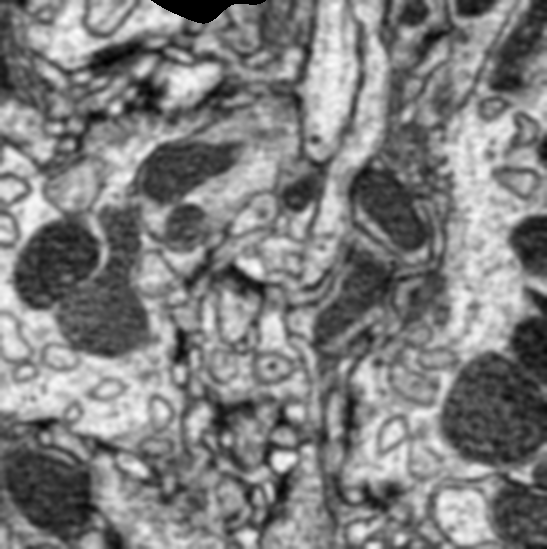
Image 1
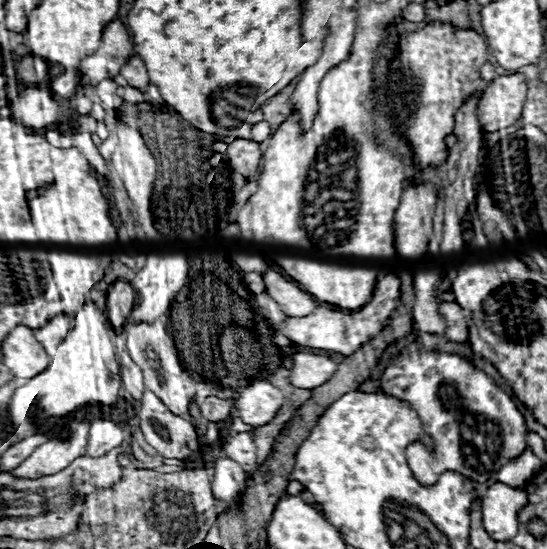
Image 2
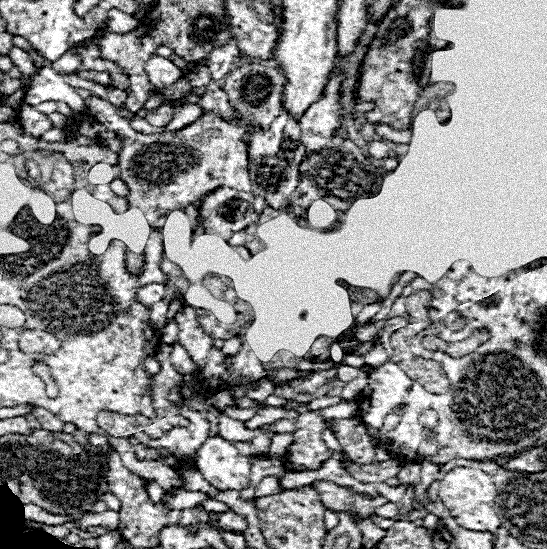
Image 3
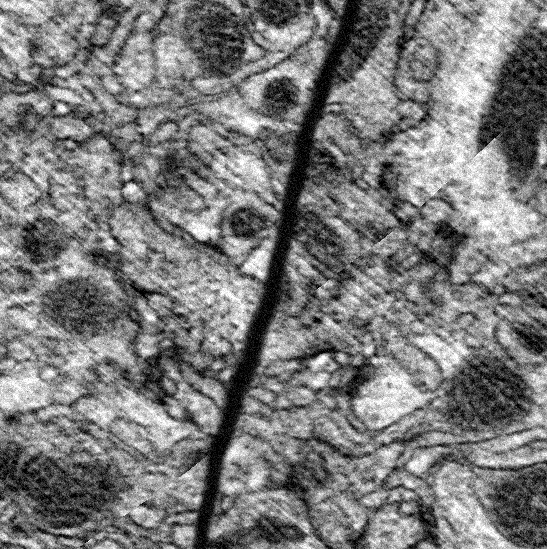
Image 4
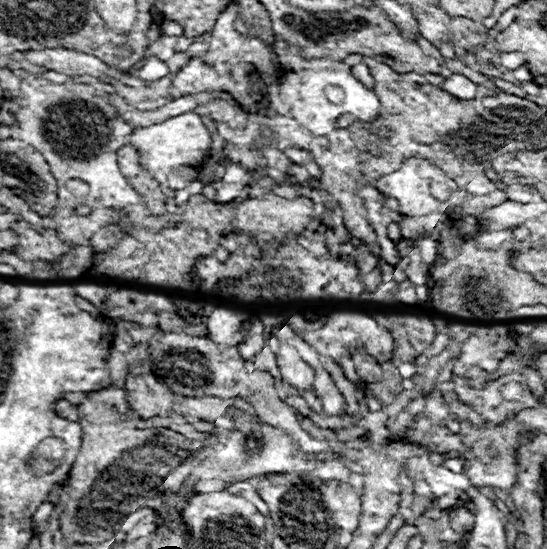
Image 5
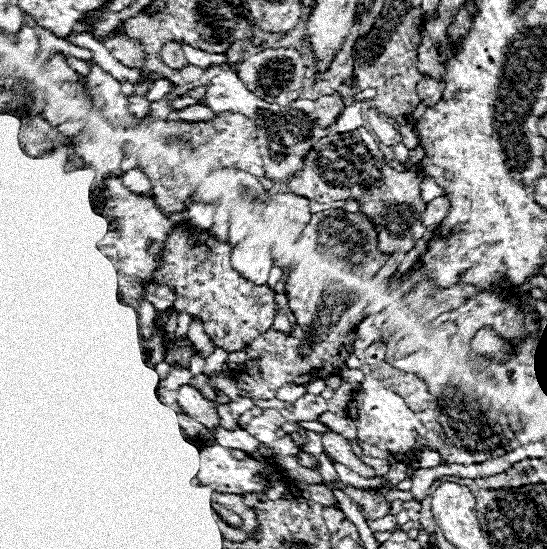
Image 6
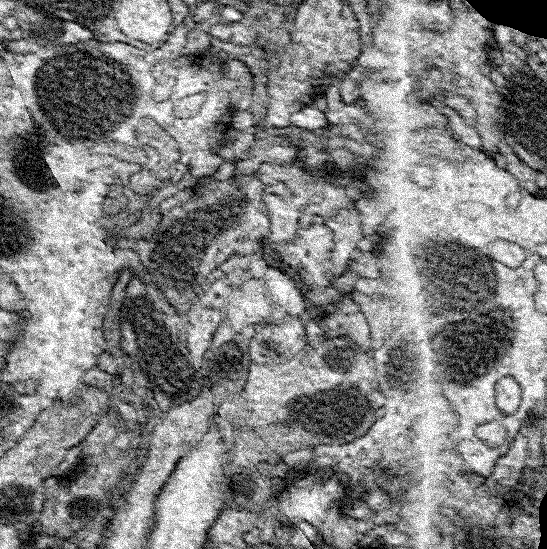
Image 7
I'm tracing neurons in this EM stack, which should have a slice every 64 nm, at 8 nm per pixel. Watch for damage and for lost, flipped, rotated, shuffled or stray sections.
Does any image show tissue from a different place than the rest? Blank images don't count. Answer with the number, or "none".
2

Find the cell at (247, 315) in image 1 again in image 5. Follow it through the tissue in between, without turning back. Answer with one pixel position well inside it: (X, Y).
(302, 289)

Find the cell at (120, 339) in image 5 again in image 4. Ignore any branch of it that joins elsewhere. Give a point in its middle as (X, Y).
(373, 176)

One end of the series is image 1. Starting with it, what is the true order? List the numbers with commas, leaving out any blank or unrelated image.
1, 7, 3, 6, 4, 5

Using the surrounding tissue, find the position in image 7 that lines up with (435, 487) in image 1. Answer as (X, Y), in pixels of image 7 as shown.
(160, 48)

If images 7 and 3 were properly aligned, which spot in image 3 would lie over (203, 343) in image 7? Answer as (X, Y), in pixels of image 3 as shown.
(298, 194)

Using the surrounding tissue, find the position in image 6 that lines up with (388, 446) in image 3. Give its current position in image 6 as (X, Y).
(381, 460)

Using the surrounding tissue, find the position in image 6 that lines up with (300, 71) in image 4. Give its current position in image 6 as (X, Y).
(298, 49)

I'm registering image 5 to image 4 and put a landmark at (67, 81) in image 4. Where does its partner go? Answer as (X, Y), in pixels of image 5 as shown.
(445, 491)

